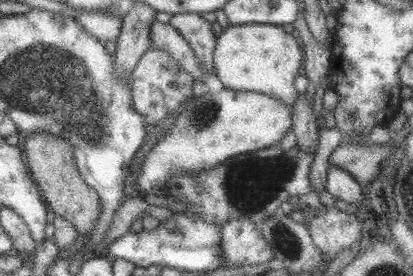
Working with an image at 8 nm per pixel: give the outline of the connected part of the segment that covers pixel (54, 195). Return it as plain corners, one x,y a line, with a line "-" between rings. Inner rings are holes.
32,132
26,138
24,148
33,178
39,184
51,212
70,220
83,237
90,235
94,226
98,224
104,207
102,207
102,199
98,191
85,182
85,178
77,166
71,140
60,138
50,132

